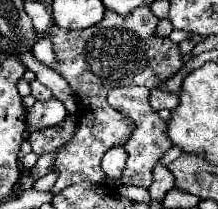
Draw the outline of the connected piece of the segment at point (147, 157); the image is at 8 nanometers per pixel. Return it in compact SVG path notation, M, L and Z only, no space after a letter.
M115 87L109 91L107 97L111 107L117 107L123 113L129 113L129 117L135 121L135 131L131 139L125 143L127 151L127 165L121 175L123 185L137 185L143 189L149 189L151 185L151 171L155 163L163 157L167 149L171 149L171 141L167 139L167 123L149 107L149 89L147 87Z

